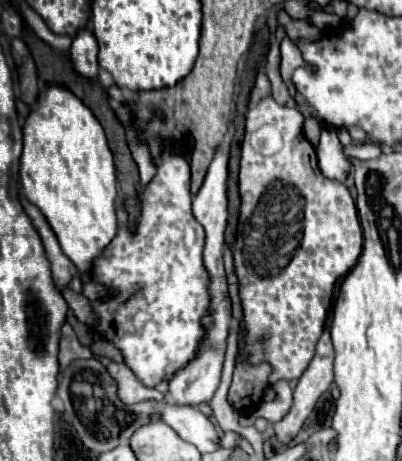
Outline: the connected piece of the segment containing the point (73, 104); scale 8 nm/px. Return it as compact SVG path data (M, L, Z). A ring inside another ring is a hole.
M51 86L39 100L39 108L33 110L23 126L23 154L21 154L21 186L25 198L35 204L47 222L51 224L63 254L77 266L81 274L93 272L95 258L103 256L107 244L117 236L117 176L113 154L107 146L105 132L93 112L69 90Z

